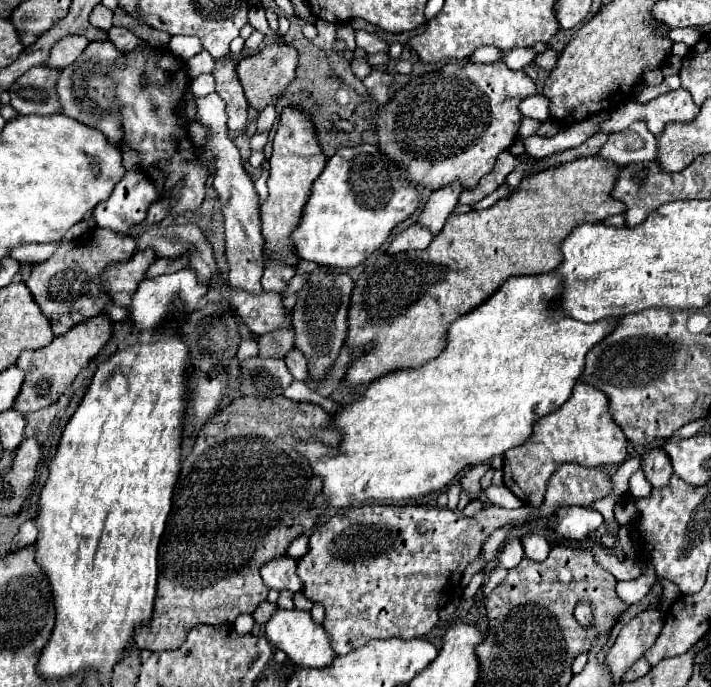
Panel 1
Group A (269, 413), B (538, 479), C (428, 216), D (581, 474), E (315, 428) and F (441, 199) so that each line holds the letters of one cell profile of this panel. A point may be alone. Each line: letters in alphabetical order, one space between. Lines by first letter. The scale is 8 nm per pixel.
A E
B
C F
D

